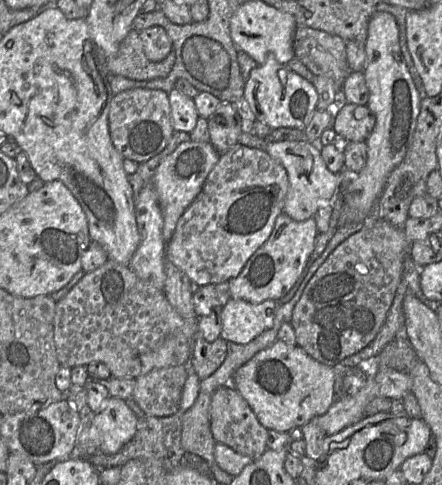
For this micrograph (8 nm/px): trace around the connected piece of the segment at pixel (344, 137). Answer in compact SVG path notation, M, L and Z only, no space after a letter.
M341 102L335 108L332 128L341 142L366 142L375 126L375 115L367 105Z

